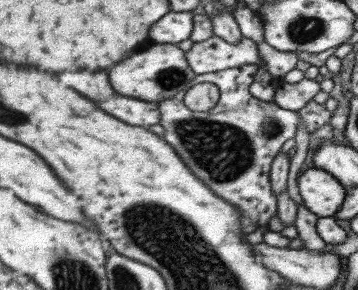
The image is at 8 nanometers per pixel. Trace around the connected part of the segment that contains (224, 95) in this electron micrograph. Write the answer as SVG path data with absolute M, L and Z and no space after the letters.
M245 63L222 71L195 74L192 84L212 83L218 87L218 100L207 111L187 109L182 104L183 91L158 103L160 117L158 124L163 127L161 137L175 150L187 169L203 182L203 185L206 185L217 197L238 209L240 233L245 235L255 231L256 228L265 227L269 219L276 215L276 196L271 193L269 185L270 165L278 154L281 144L287 139L293 139L300 119L296 111L281 109L273 102L261 101L250 94L250 83L253 82L255 71L259 69L259 65Z

